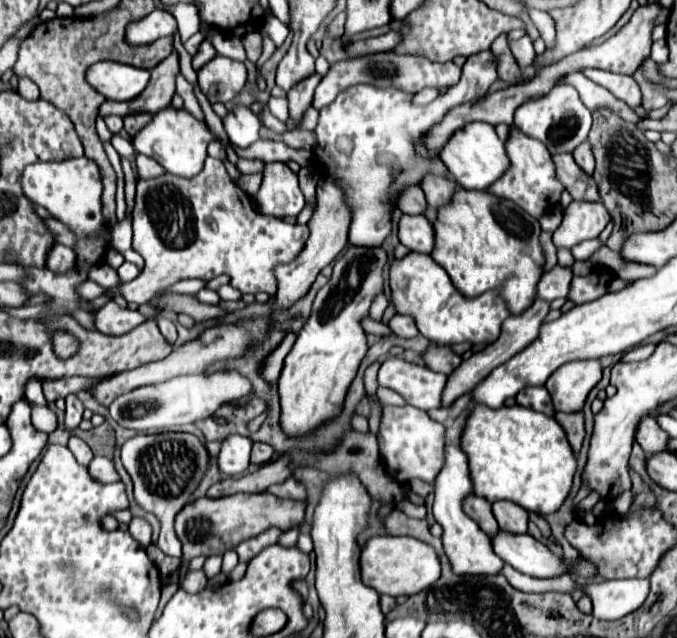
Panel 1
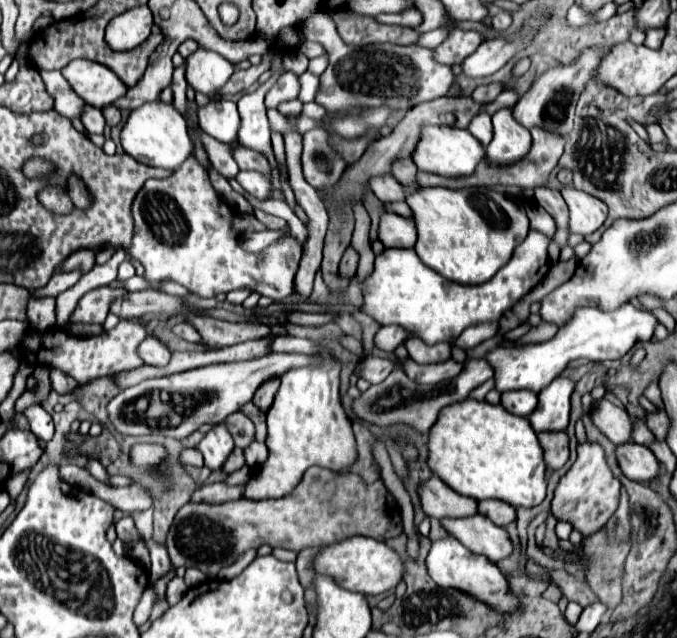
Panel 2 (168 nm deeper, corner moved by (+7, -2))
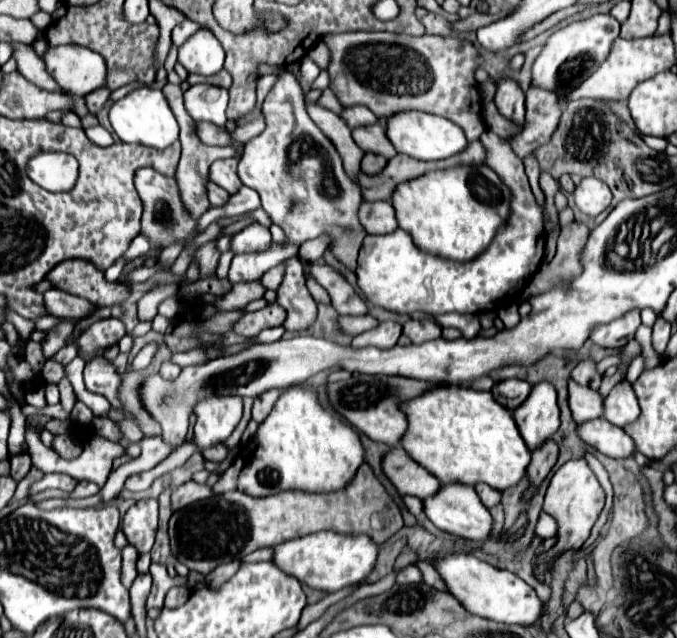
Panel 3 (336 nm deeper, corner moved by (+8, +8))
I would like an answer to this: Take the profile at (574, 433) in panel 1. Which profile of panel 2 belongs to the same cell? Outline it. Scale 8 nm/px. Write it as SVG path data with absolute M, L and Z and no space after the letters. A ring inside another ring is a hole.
M539 432L539 442L545 450L545 462L549 472L559 470L569 460L569 436L567 432Z

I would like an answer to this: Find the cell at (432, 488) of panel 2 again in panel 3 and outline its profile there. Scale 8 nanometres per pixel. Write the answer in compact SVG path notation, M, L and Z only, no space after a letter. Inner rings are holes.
M400 446L392 448L382 458L382 472L400 494L412 494L420 500L436 494L440 488L440 482L426 468L410 460Z

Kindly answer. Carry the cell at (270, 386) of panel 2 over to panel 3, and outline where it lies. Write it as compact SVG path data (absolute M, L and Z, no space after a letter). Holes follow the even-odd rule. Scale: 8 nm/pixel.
M268 390L268 392L264 392L262 396L258 396L258 398L254 400L254 406L252 406L252 420L256 420L258 424L260 424L262 420L266 420L266 416L268 416L270 410L274 408L274 404L276 404L276 400L278 400L280 394L282 394L280 390Z

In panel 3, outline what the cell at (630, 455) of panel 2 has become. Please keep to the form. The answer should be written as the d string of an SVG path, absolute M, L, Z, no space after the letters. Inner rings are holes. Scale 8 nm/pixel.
M588 420L586 424L580 424L576 432L582 442L610 458L630 458L634 452L634 442L630 436L608 420Z

